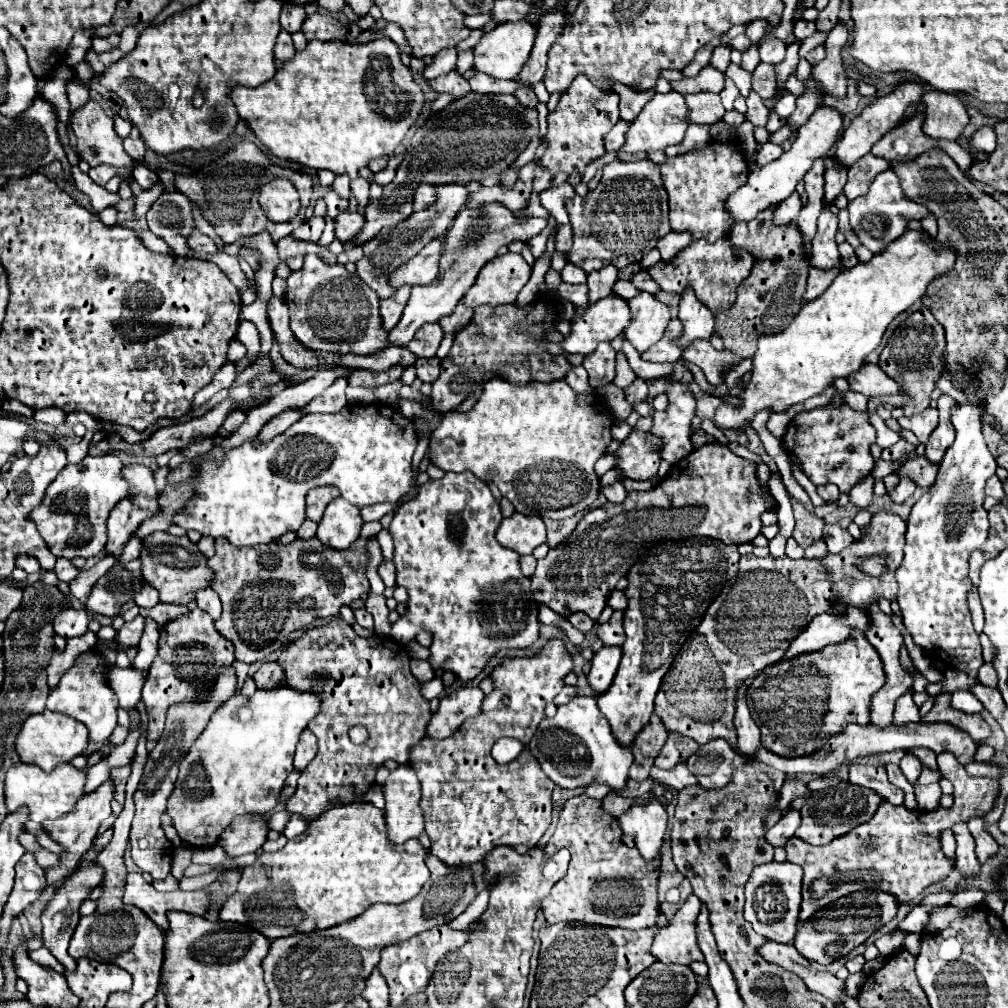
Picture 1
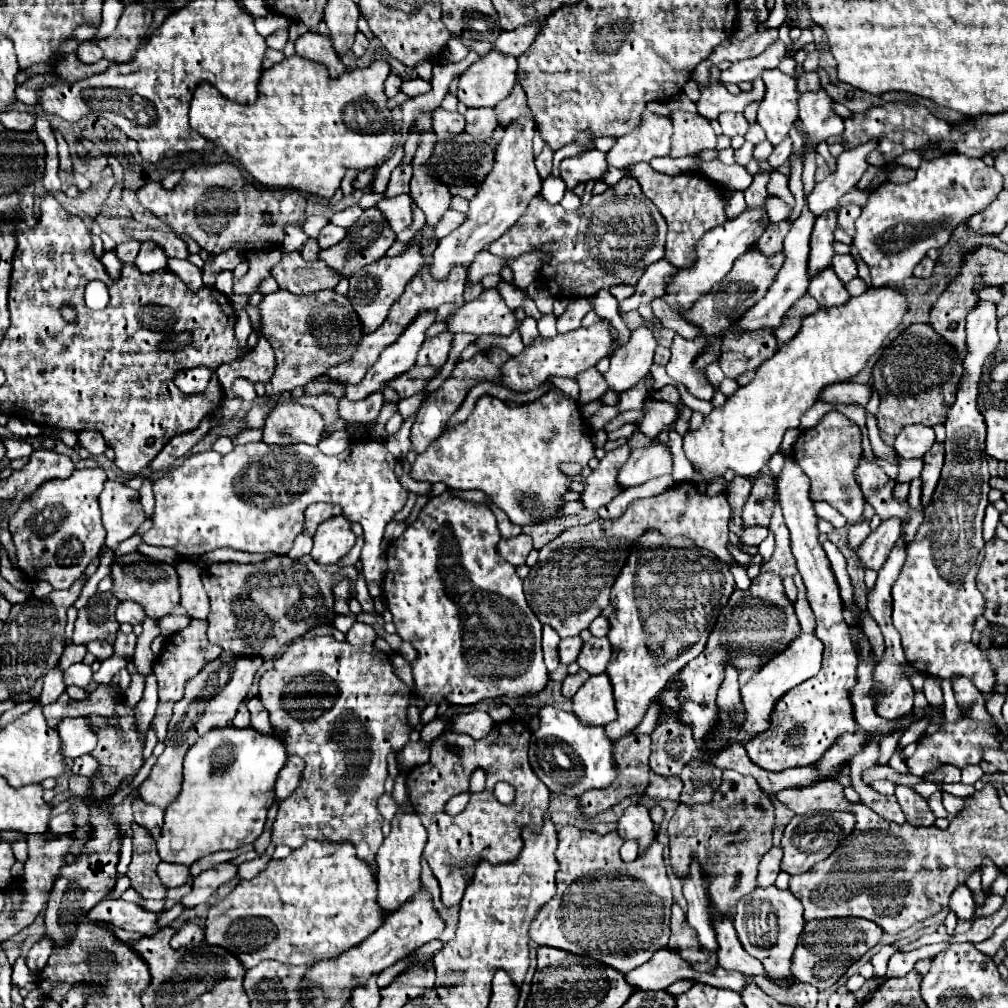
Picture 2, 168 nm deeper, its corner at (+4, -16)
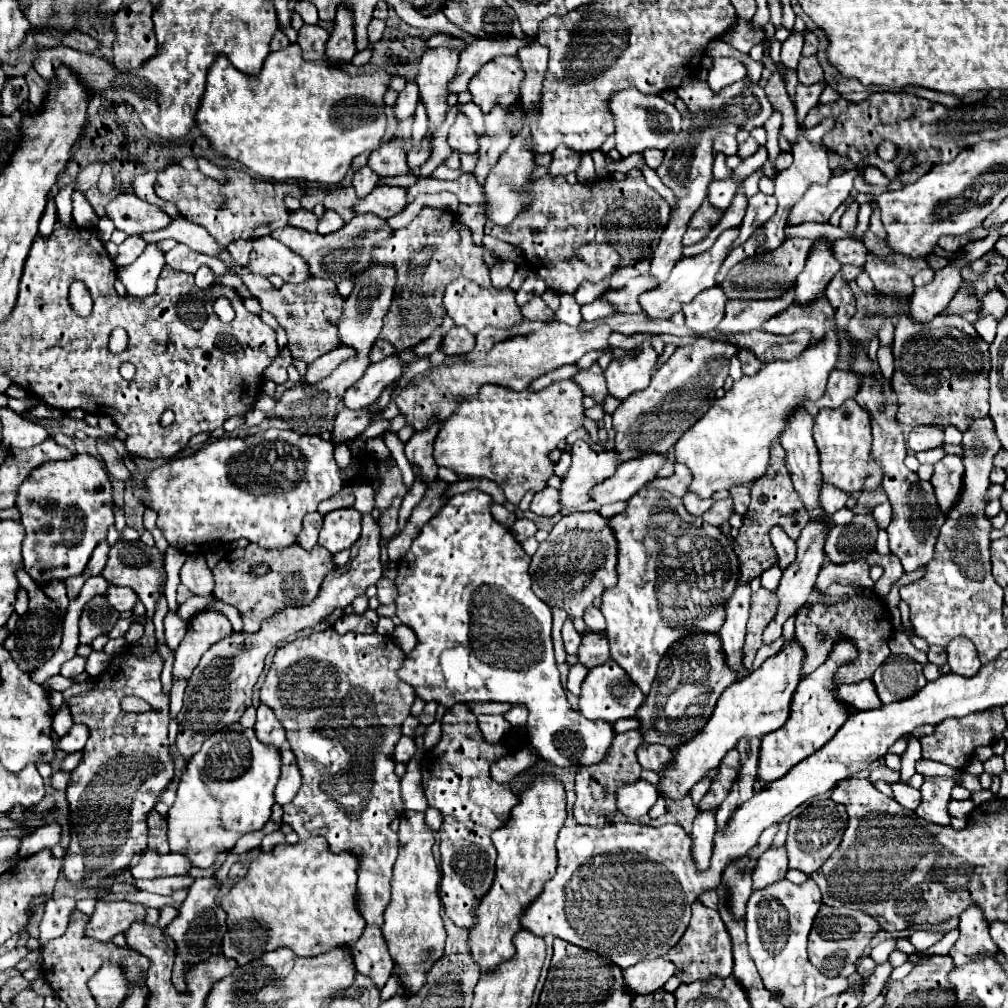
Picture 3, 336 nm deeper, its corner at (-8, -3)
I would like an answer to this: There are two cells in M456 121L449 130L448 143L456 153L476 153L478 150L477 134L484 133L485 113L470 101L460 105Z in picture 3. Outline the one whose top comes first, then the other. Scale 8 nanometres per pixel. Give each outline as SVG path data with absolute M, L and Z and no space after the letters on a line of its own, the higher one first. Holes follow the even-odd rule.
M470 101L465 105L460 105L460 113L468 118L468 122L475 133L481 134L484 133L484 118L485 113L482 113L480 107L475 105L474 102Z
M457 113L456 121L449 130L448 143L456 153L476 153L478 150L477 133L472 129L468 118Z

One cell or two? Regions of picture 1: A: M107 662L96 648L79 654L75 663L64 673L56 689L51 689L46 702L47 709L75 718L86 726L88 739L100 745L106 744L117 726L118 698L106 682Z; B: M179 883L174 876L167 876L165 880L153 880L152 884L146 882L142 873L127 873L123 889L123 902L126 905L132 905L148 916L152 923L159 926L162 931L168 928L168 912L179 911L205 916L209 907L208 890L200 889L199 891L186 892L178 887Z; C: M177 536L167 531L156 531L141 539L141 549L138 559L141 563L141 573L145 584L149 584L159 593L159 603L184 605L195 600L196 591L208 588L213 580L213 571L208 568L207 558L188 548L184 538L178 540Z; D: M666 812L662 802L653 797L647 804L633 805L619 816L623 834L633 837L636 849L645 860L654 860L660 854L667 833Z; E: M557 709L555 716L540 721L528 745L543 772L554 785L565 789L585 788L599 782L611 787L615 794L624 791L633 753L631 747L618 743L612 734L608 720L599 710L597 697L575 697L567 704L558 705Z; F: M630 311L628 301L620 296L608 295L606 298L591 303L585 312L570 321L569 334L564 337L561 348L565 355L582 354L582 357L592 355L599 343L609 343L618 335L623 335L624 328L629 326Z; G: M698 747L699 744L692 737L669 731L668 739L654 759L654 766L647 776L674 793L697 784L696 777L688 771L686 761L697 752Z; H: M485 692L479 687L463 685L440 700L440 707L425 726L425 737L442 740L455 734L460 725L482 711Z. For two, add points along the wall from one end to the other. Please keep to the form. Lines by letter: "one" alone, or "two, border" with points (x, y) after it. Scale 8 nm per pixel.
A: one
B: two, border (152, 884), (155, 889), (160, 891), (172, 890), (177, 886)
C: one
D: one
E: one
F: one
G: two, border (685, 763), (680, 762), (673, 768), (666, 770), (654, 765)
H: one

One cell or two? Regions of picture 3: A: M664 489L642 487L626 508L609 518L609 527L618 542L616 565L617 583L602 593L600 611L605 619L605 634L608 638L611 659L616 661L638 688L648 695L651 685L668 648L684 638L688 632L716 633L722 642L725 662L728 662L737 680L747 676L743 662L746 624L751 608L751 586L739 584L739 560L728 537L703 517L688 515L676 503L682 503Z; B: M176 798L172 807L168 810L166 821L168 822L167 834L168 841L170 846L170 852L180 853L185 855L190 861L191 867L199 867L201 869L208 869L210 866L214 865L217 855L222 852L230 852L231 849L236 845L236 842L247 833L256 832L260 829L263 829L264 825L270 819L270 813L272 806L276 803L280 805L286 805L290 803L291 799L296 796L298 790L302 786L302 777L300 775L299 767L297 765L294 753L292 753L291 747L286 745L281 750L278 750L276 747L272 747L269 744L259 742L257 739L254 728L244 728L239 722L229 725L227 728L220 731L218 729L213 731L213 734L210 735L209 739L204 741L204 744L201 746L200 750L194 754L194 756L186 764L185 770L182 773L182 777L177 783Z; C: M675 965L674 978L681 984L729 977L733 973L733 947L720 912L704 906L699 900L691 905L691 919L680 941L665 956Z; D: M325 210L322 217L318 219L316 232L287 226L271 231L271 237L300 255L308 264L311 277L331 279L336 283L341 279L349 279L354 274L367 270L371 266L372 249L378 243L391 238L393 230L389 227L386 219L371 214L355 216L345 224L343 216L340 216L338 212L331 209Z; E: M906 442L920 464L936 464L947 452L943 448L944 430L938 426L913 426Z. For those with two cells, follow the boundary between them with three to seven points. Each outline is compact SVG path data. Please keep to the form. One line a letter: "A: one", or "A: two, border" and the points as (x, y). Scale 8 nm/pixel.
A: two, border (738, 583), (723, 605), (724, 620), (717, 634)
B: two, border (280, 750), (280, 773), (274, 788), (275, 801)
C: one
D: two, border (344, 223), (338, 230), (328, 234), (316, 232)
E: two, border (942, 446), (928, 450), (915, 453)

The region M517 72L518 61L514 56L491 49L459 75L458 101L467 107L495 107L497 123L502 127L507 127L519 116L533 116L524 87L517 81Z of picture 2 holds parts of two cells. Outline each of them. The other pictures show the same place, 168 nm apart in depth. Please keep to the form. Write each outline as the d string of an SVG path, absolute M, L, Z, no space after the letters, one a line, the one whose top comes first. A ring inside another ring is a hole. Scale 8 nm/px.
M491 49L459 75L458 101L467 107L495 107L518 83L517 72L514 56Z
M516 83L509 96L495 106L497 123L502 127L507 127L519 116L533 116L532 109L527 104L526 92L523 85Z

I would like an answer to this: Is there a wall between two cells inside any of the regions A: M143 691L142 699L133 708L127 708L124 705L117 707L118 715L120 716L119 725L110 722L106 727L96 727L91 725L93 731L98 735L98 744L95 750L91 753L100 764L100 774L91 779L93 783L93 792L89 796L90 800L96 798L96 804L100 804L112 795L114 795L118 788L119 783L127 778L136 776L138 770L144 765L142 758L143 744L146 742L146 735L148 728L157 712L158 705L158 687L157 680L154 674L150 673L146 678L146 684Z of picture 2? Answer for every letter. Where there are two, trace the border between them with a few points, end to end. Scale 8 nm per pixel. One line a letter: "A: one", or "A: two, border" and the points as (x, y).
A: two, border (133, 709), (132, 717), (136, 735), (143, 743)

